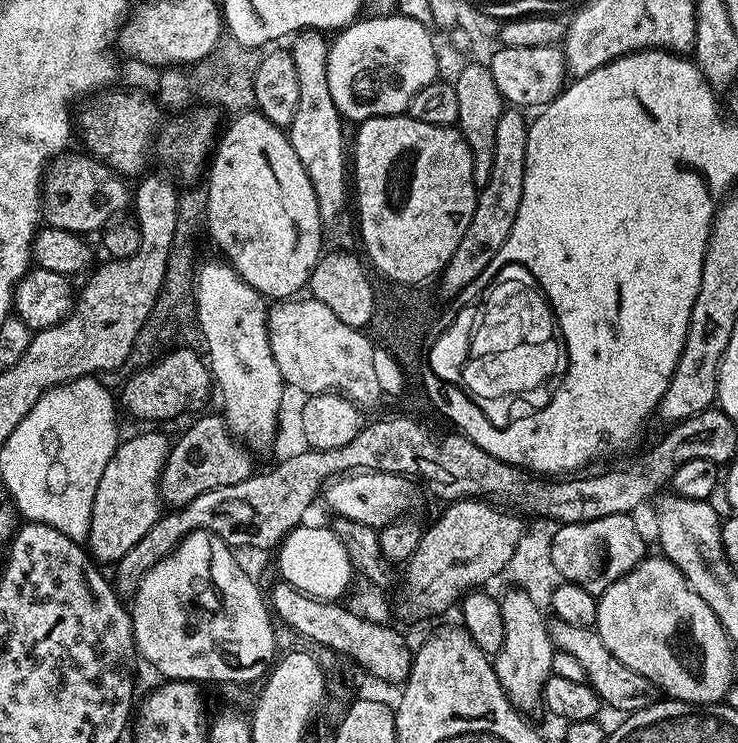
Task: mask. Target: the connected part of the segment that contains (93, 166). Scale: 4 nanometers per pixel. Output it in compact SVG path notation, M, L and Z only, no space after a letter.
M64 154L57 157L54 165L45 175L42 194L48 211L49 223L67 232L85 234L102 227L112 216L125 208L130 200L130 190L124 186L125 181L103 161L85 154Z

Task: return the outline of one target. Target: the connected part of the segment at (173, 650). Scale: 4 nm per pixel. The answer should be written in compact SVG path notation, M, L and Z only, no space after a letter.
M212 530L189 532L164 559L153 565L142 577L140 588L130 604L132 629L136 634L136 647L141 652L143 659L145 656L164 675L161 677L168 680L190 680L201 686L207 686L207 684L245 684L246 686L252 686L257 683L257 680L252 677L252 672L256 672L256 668L248 668L248 660L256 660L256 652L252 652L252 648L248 648L248 628L260 628L260 624L274 624L274 616L270 611L270 604L265 593L263 596L256 589L257 581L243 573L238 563L234 562L231 547L219 535L215 536L214 533L215 531Z

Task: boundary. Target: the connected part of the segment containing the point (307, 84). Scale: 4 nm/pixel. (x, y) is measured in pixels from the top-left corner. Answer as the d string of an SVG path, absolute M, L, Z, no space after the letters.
M315 30L301 32L295 37L296 45L290 48L294 58L294 66L298 70L298 86L300 87L300 108L296 111L296 117L290 125L290 139L310 182L314 186L314 198L318 202L321 225L326 229L337 249L348 250L353 247L352 243L357 243L358 236L354 231L354 216L351 211L344 212L350 208L350 148L344 145L344 126L338 107L334 98L330 94L330 86L327 85L327 41L321 33Z

